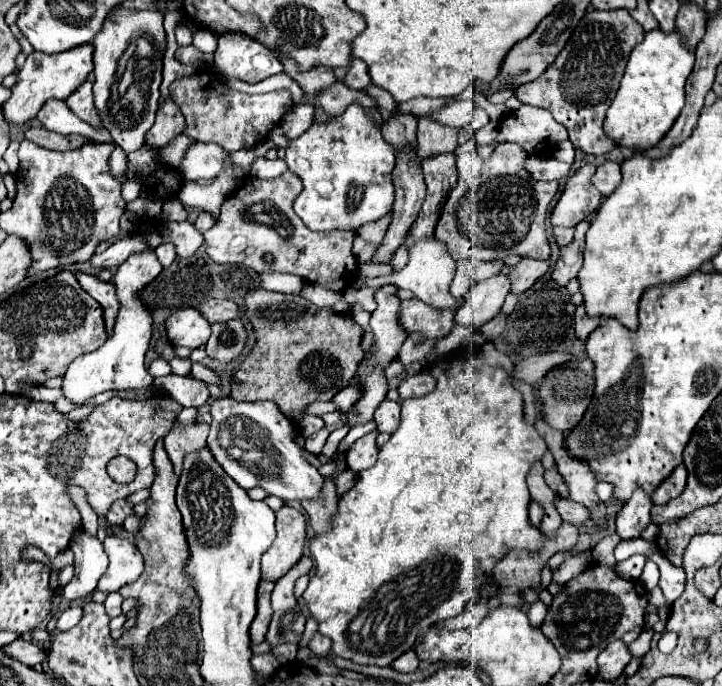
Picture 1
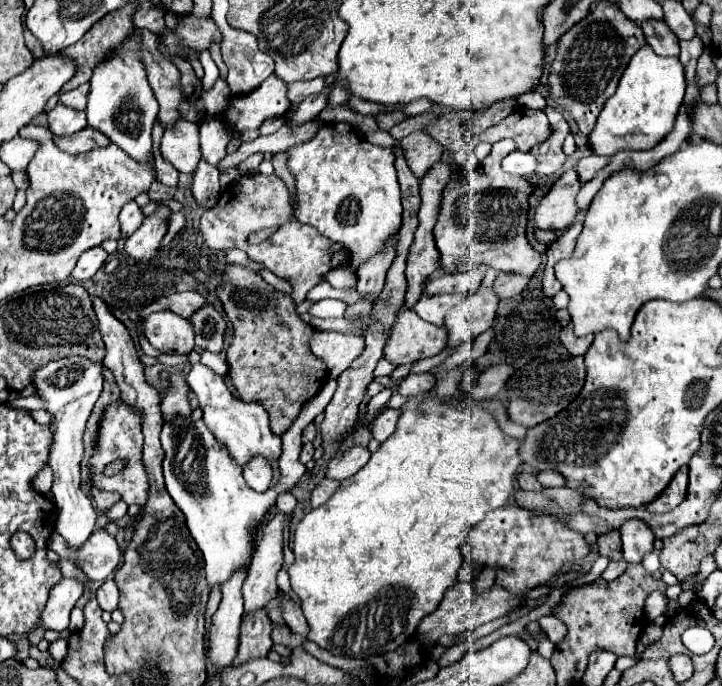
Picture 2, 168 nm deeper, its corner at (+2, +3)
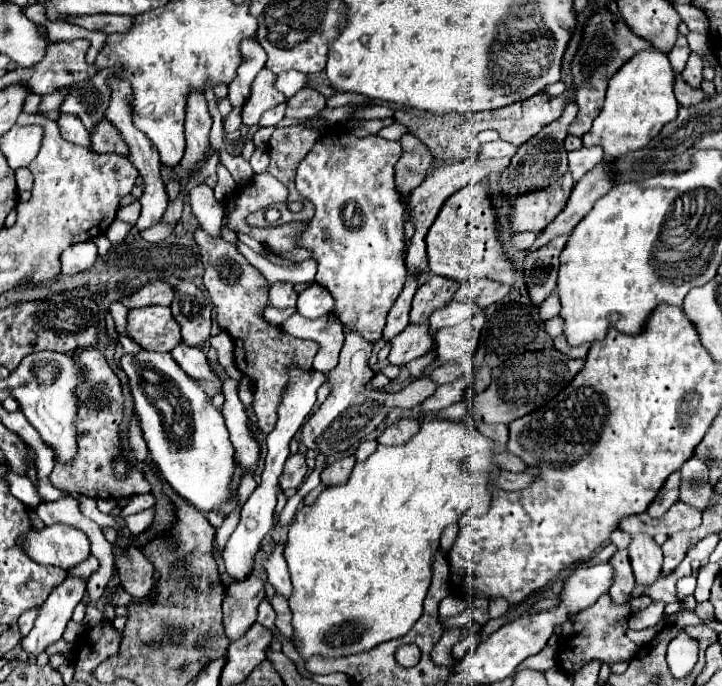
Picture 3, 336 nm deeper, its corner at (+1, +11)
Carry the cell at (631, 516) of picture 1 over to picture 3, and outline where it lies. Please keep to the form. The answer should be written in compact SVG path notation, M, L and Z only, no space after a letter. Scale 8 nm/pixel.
M645 534L633 536L633 542L629 544L629 558L637 584L649 586L661 574L663 554L651 536Z

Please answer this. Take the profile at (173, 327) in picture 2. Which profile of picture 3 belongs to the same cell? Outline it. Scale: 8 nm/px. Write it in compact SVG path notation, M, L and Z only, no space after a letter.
M145 306L129 310L127 336L145 350L169 352L181 340L177 322L167 306Z

